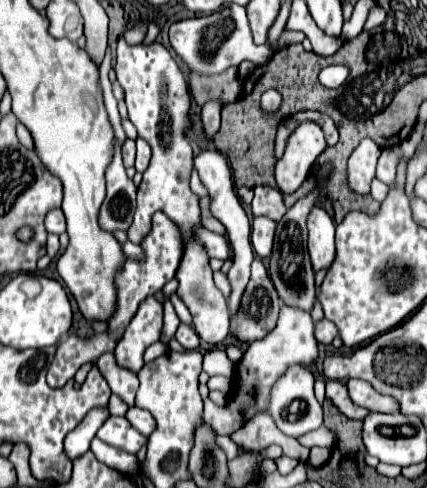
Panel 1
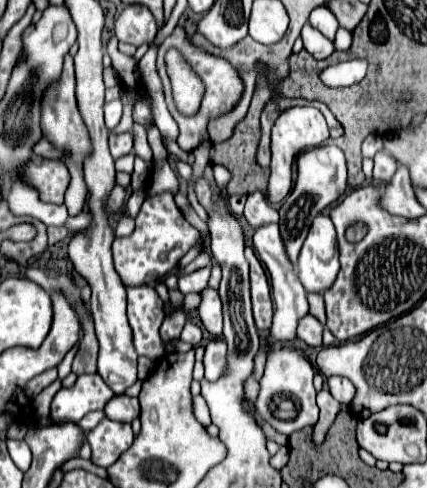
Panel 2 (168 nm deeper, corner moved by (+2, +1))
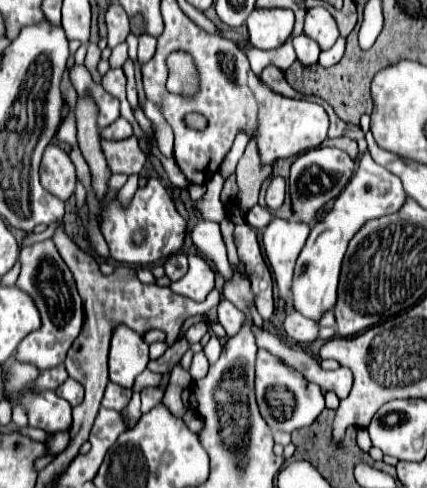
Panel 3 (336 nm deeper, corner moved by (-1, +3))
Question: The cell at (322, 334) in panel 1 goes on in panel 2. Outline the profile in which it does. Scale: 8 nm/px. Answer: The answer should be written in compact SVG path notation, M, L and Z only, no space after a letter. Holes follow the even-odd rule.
M305 315L303 319L299 319L297 339L305 341L309 347L321 345L321 333L323 333L323 325L313 315Z

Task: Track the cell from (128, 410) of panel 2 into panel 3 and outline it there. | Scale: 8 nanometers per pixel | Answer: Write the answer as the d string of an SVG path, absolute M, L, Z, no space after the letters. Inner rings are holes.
M108 383L104 399L102 399L102 407L122 411L130 403L130 397L132 397L132 389L124 389L124 387L116 385L116 383Z

